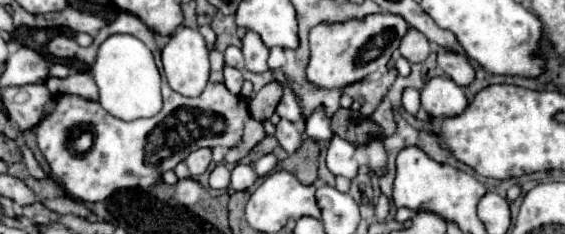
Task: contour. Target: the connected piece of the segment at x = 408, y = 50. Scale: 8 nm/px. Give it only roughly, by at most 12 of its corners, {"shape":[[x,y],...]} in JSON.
{"shape":[[417,29],[401,41],[399,53],[409,63],[421,63],[431,43]]}

